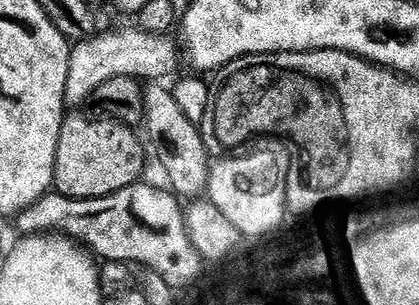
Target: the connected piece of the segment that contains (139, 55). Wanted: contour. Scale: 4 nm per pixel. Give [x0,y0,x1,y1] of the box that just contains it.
[64,29,176,109]

